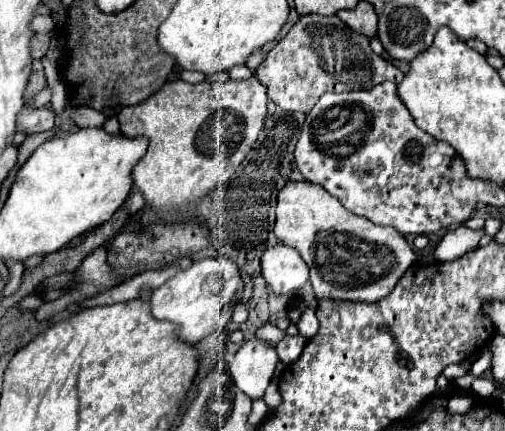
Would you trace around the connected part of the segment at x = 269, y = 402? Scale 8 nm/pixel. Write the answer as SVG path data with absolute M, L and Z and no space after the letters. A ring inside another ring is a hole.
M270 382L266 394L264 394L264 402L270 410L276 410L276 406L280 406L282 398L280 398L280 392L278 392L278 384L276 382Z

